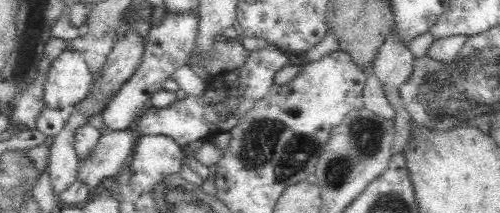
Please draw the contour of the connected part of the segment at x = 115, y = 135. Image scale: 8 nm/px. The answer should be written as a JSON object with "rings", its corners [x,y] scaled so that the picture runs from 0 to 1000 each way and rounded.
{"rings":[[[260,601],[248,615],[206,615],[190,695],[162,742],[150,845],[192,897],[206,836],[232,826],[264,732],[274,638]]]}

